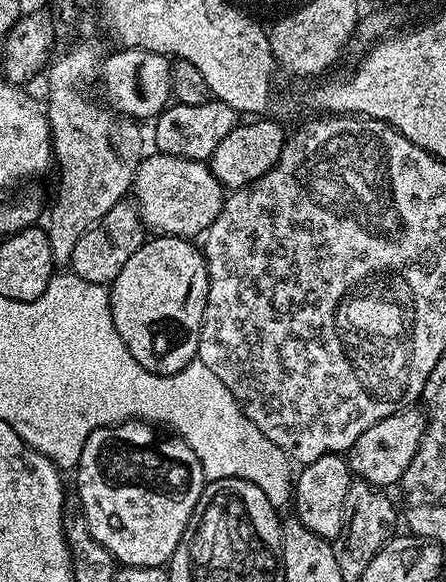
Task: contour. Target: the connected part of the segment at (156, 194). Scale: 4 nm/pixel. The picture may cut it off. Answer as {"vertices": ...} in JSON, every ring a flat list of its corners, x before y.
{"vertices":[[151,152,139,163,135,173,135,185,133,187,133,202,139,207,139,218,143,221,148,231,159,236,170,236,173,238,186,238,195,240,200,237,217,220,217,216,223,207,225,188,213,176,210,165,207,162,189,160,181,156,169,156]]}

